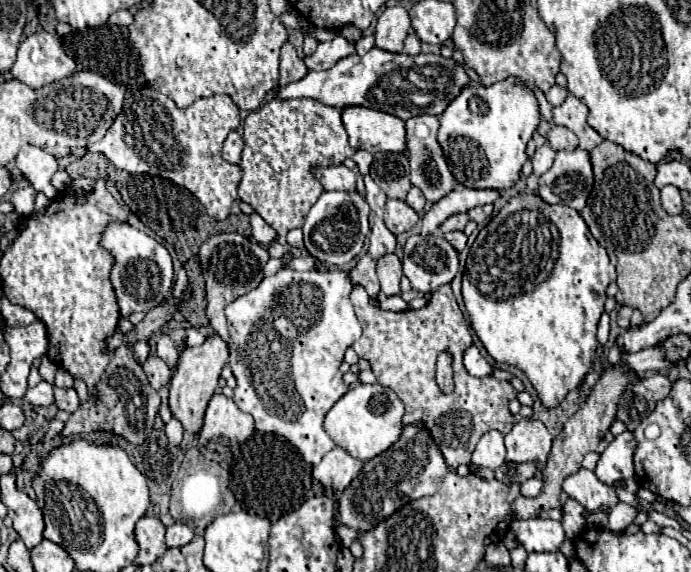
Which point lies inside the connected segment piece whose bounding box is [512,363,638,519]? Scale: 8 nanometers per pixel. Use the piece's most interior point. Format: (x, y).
(588, 429)

